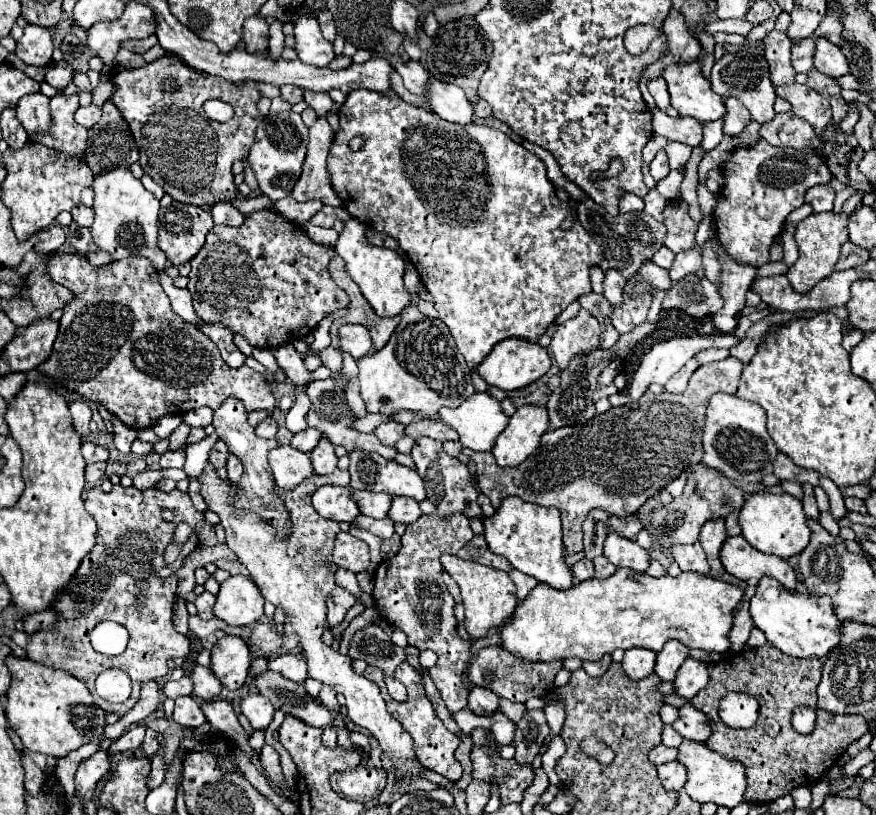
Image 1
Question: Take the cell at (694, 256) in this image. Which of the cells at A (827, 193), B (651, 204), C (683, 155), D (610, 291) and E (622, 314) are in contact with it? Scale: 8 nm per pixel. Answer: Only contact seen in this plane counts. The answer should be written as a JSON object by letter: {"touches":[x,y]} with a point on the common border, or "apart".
{"A":"apart","B":"apart","C":"apart","D":"apart","E":{"touches":[670,276]}}

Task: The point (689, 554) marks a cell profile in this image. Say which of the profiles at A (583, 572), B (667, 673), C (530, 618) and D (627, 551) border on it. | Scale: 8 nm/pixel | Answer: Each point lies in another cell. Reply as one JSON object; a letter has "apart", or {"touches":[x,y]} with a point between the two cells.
{"A":"apart","B":"apart","C":{"touches":[696,572]},"D":"apart"}

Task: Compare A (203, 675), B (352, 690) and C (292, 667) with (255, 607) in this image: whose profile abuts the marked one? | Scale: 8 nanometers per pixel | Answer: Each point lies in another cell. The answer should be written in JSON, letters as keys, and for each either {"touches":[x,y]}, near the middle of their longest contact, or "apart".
{"A":"apart","B":{"touches":[258,588]},"C":"apart"}

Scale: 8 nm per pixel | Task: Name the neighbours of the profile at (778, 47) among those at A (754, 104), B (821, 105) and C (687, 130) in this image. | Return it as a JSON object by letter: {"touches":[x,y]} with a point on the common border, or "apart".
{"A":{"touches":[767,70]},"B":{"touches":[784,84]},"C":"apart"}

